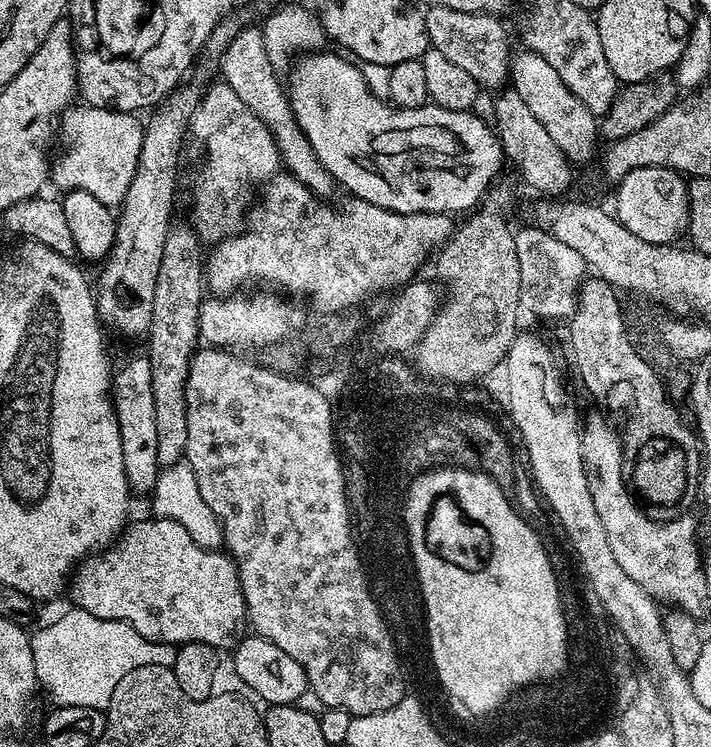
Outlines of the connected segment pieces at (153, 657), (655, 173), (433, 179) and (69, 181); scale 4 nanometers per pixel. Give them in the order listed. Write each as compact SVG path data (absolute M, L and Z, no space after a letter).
M77 607L71 611L36 633L33 631L30 636L37 681L41 685L48 684L57 705L90 706L104 710L118 682L122 682L130 670L151 664L173 667L177 651L173 645L155 644L146 638L138 640L138 630L121 620L94 618L94 614Z
M643 168L638 174L631 174L619 181L620 189L616 192L614 215L627 232L642 238L647 244L672 244L679 232L688 226L688 184L685 177L671 168Z
M314 58L304 64L300 64L292 72L292 90L290 88L290 99L293 114L296 116L297 126L304 131L305 138L313 157L320 159L320 164L348 191L355 199L365 200L379 208L389 208L392 212L414 214L415 212L442 212L445 214L467 213L475 209L483 196L493 187L496 175L500 172L500 156L502 160L502 149L500 141L493 129L484 123L471 111L456 111L454 109L439 108L437 106L425 106L422 108L396 108L393 110L381 97L373 96L368 90L368 83L363 75L356 72L350 65L340 60L322 60Z
M91 106L69 107L59 117L58 132L64 135L68 143L68 160L60 160L53 163L50 168L51 183L64 188L65 193L82 191L86 194L94 194L98 202L109 206L123 205L126 197L133 191L132 182L137 179L137 168L140 165L139 154L143 149L145 125L140 122L140 116L130 112L117 112L110 108L93 108Z

